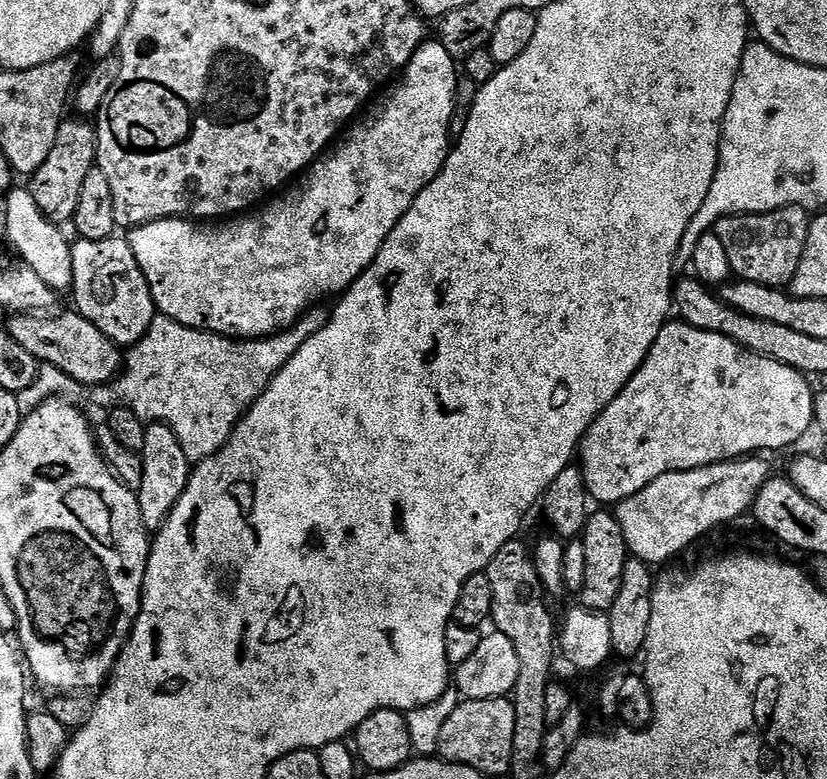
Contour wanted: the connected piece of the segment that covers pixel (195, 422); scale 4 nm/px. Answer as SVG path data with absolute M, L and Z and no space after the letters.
M313 306L300 317L295 326L283 332L263 338L244 339L182 326L182 322L174 322L174 318L158 314L154 322L150 322L150 330L146 330L144 337L123 353L120 375L108 384L93 387L90 398L92 394L93 402L103 410L129 408L142 421L169 424L174 434L178 434L182 450L186 450L186 458L193 462L205 460L228 444L237 424L257 398L268 389L282 366L286 366L290 358L294 358L294 354L302 350L302 342L314 338L318 330L326 330L331 317L331 307Z

